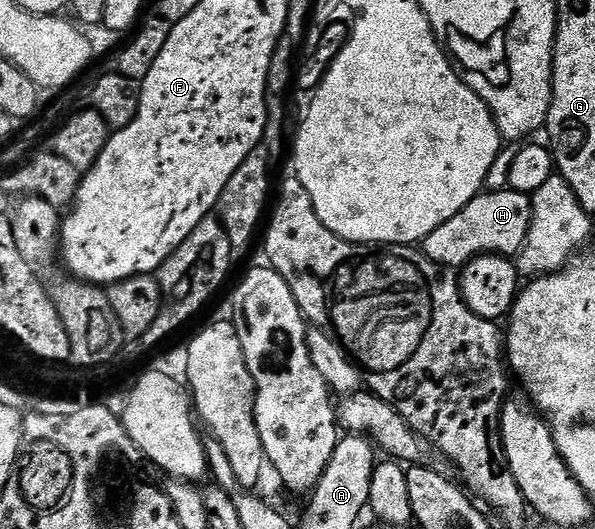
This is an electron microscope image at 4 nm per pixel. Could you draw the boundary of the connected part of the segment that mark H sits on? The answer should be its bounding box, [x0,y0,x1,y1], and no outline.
[420,190,532,268]

